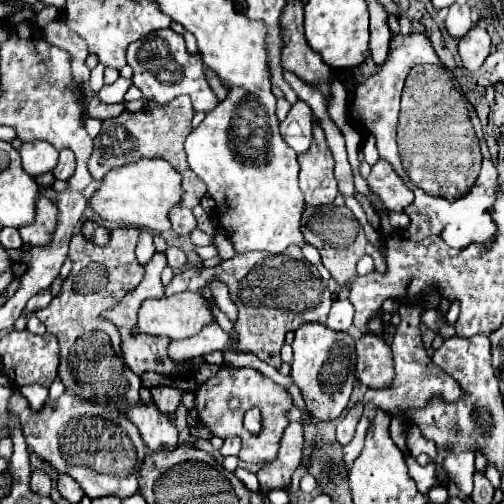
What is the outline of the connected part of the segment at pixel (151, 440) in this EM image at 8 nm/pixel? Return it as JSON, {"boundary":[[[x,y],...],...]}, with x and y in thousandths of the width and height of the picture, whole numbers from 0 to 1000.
{"boundary":[[[274,798],[266,806],[246,806],[242,813],[274,845],[282,873],[302,897],[317,897],[325,889],[329,893],[353,889],[349,845],[302,798],[294,806]]]}

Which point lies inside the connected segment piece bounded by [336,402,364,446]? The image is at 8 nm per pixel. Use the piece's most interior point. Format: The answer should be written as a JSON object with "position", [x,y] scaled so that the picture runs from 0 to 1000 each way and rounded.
{"position":[685,857]}

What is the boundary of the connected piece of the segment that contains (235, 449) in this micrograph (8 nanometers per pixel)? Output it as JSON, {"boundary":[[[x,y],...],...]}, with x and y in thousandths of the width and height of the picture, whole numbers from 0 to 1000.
{"boundary":[[[448,869],[444,873],[444,885],[437,889],[437,901],[440,905],[452,905],[452,901],[460,901],[460,905],[472,905],[472,897],[476,897],[476,869]]]}

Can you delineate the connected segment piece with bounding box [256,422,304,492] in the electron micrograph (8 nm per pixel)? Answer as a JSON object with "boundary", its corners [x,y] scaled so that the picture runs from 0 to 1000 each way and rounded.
{"boundary":[[[575,837],[560,861],[548,913],[516,917],[516,933],[508,944],[520,976],[536,976],[544,968],[571,972],[575,944],[591,929],[599,909],[599,873],[599,841]]]}

